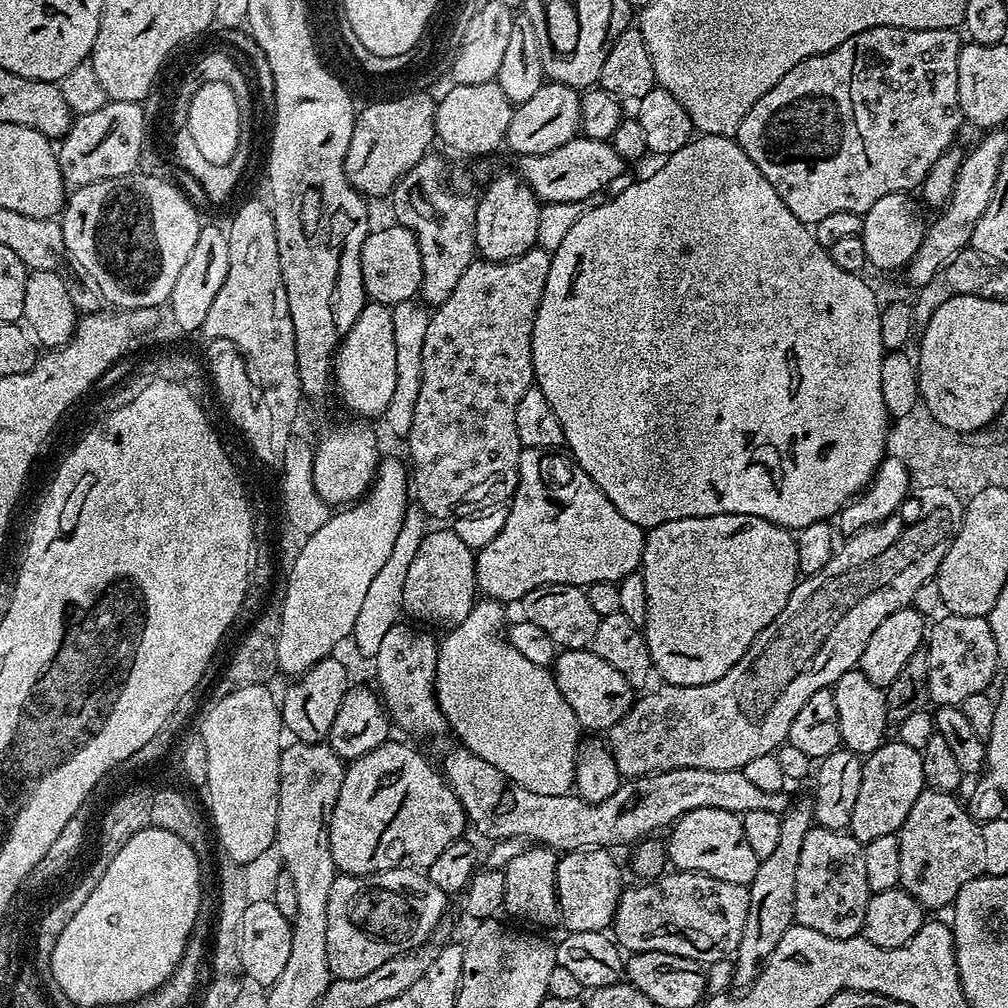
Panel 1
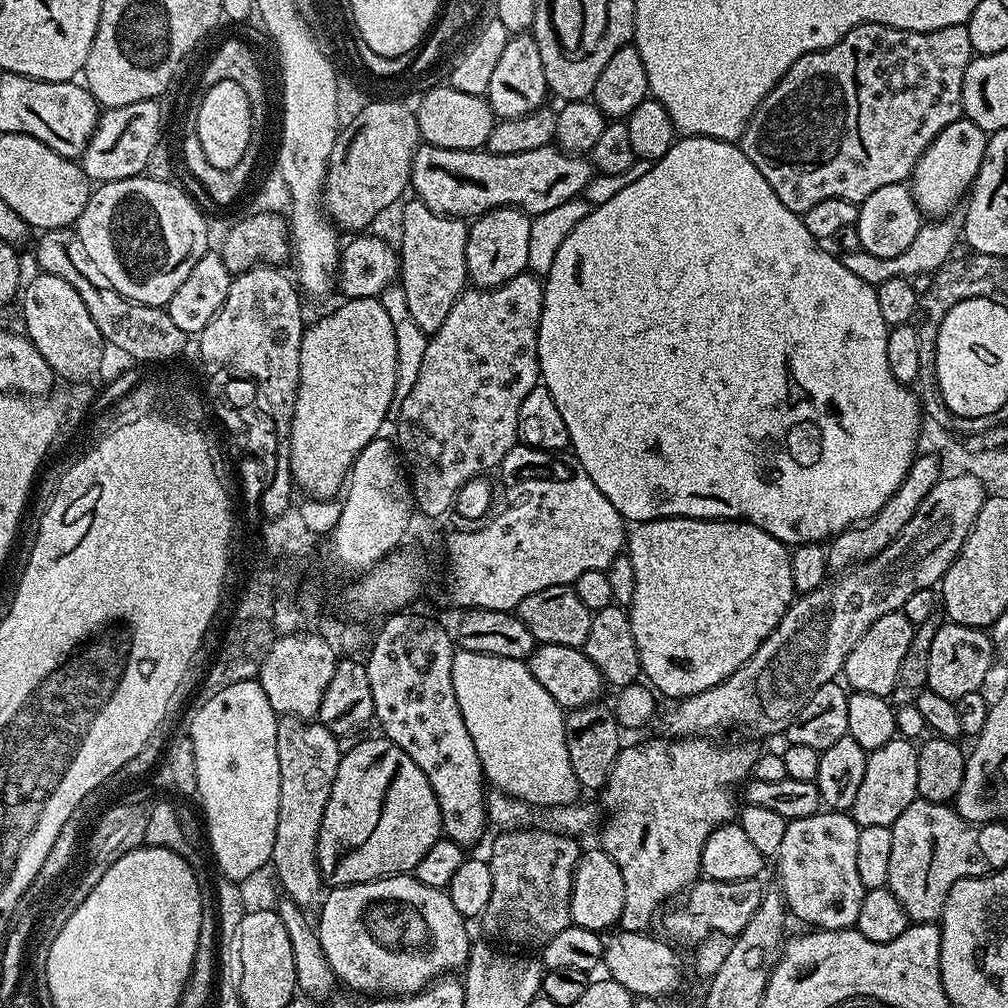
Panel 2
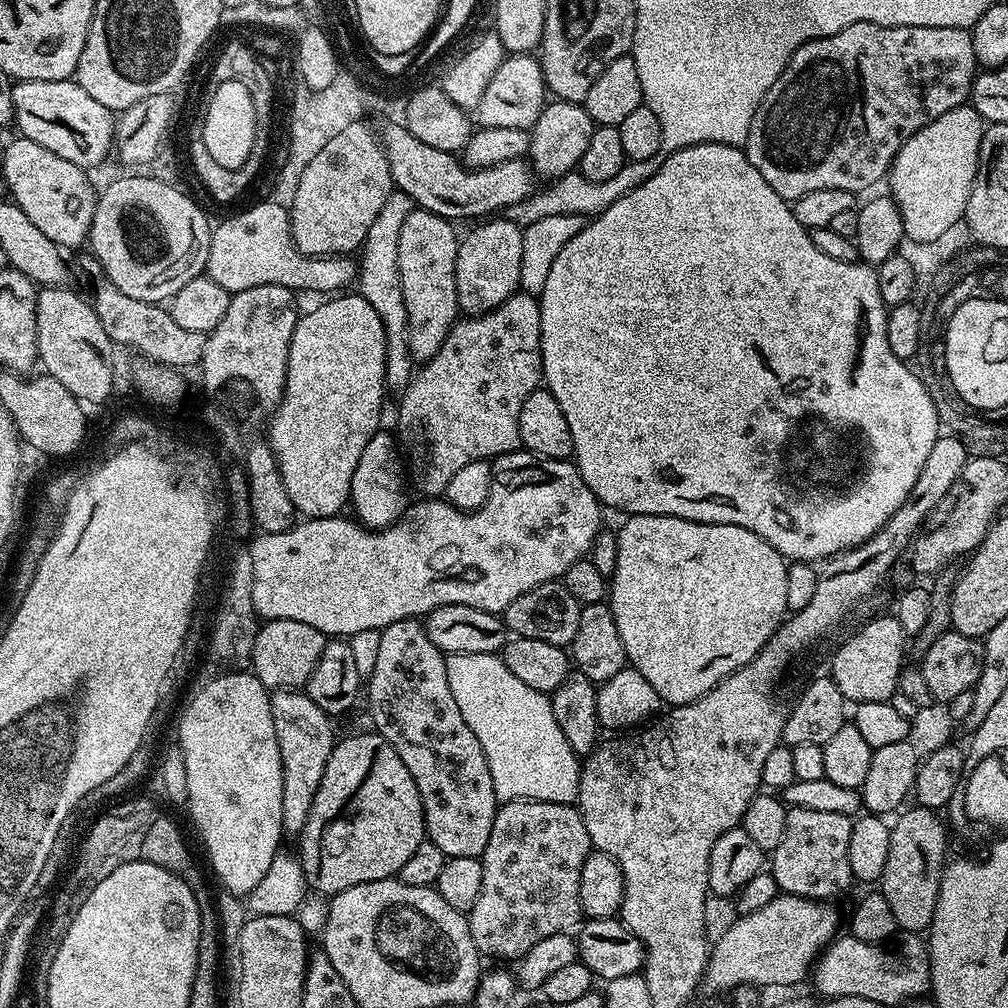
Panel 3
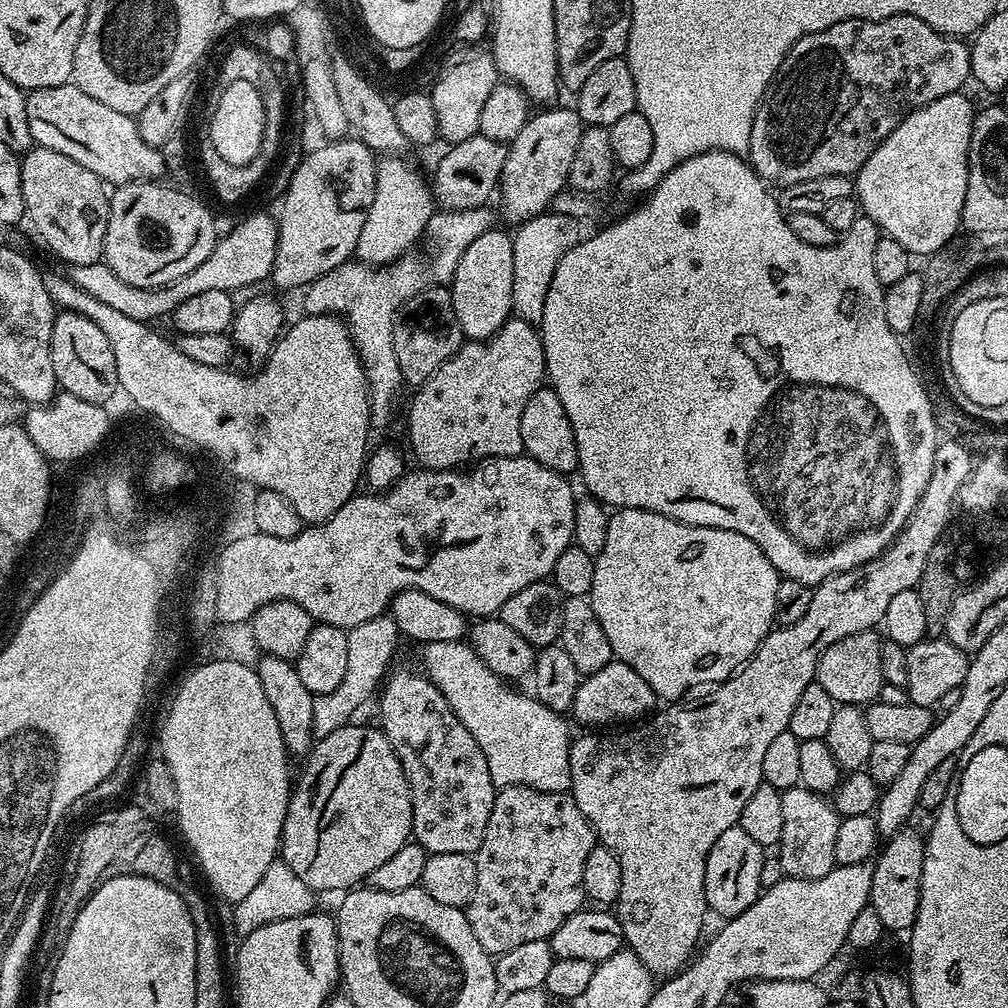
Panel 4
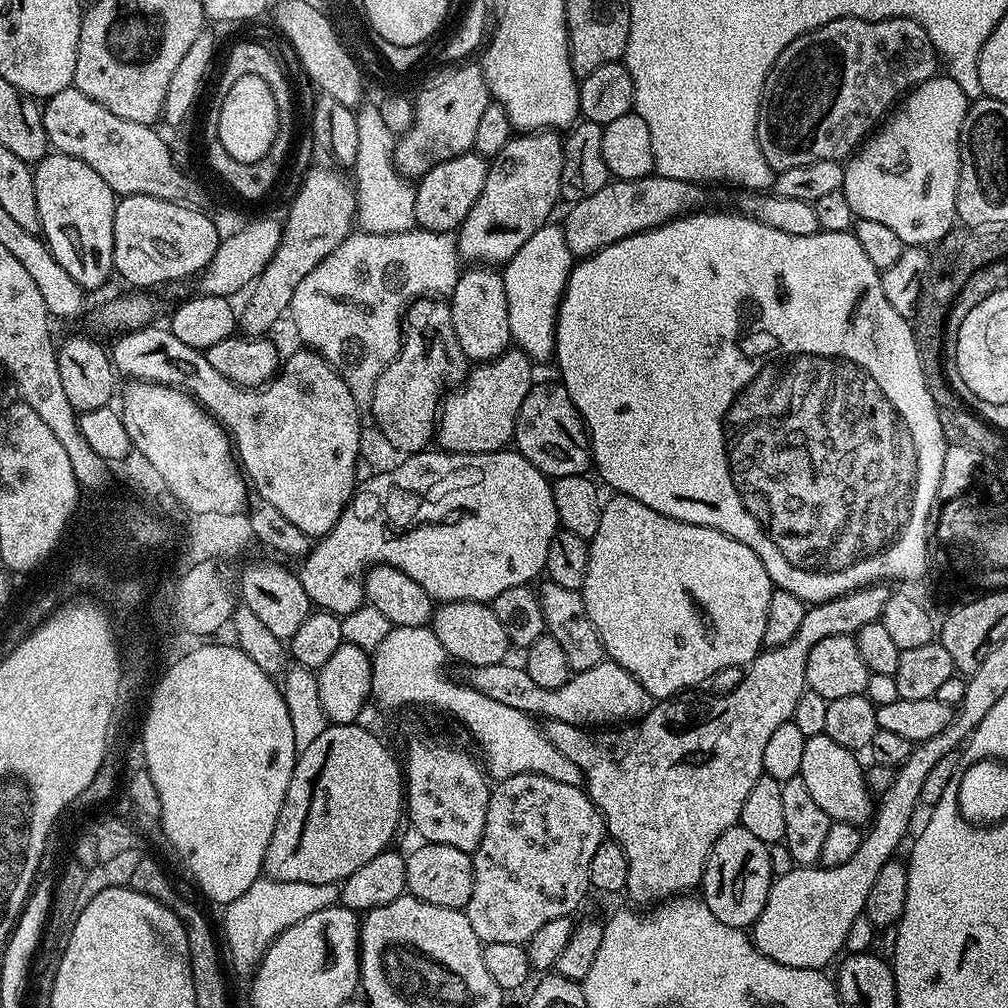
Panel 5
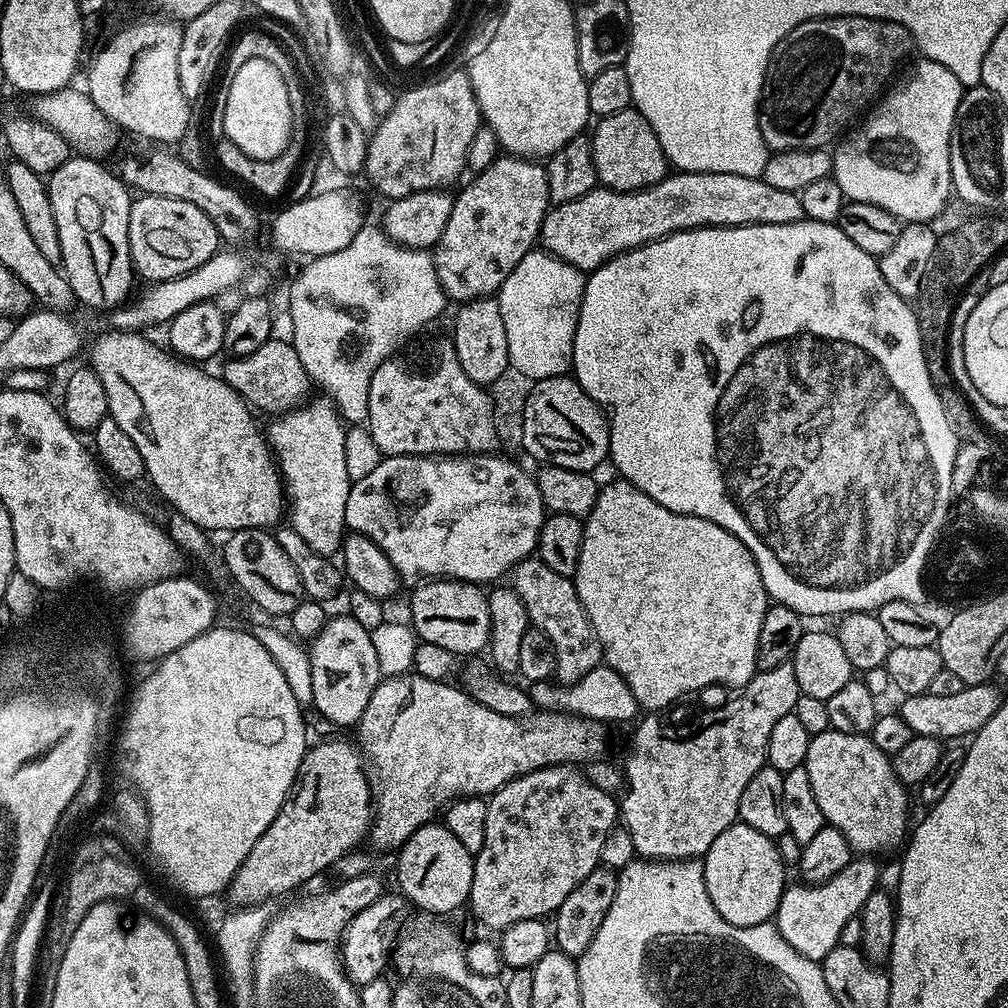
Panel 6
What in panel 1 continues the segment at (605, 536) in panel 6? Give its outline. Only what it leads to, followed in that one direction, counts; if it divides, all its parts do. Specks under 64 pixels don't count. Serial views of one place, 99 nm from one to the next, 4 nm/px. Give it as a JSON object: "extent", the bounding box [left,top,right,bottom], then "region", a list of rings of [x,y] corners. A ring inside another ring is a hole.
{"extent":[638,514,798,686],"region":[[[714,514],[713,516],[691,516],[690,518],[682,518],[681,520],[668,520],[665,524],[659,524],[653,528],[647,529],[644,538],[644,549],[642,550],[642,562],[638,571],[643,574],[646,582],[646,622],[642,626],[644,637],[646,638],[646,646],[650,650],[650,658],[652,666],[657,677],[666,684],[677,684],[678,686],[702,686],[714,682],[718,678],[722,678],[726,674],[726,670],[730,670],[742,658],[742,654],[746,654],[746,650],[754,642],[754,638],[758,638],[758,634],[762,630],[766,630],[766,626],[770,626],[770,622],[774,622],[778,618],[778,614],[782,614],[782,610],[786,606],[786,602],[790,598],[790,594],[796,588],[798,583],[798,550],[796,549],[795,535],[789,529],[778,526],[769,520],[762,518],[754,518],[746,514]]]}

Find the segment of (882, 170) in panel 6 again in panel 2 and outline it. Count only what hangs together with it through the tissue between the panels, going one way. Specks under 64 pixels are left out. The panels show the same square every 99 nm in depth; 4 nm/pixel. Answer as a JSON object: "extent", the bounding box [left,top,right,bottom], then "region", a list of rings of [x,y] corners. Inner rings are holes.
{"extent":[910,118,989,218],"region":[[[961,118],[950,122],[942,134],[930,142],[930,146],[918,158],[916,169],[910,177],[910,189],[921,213],[928,218],[943,218],[953,211],[956,203],[965,199],[966,193],[976,180],[986,154],[989,133],[982,131],[974,122]]]}

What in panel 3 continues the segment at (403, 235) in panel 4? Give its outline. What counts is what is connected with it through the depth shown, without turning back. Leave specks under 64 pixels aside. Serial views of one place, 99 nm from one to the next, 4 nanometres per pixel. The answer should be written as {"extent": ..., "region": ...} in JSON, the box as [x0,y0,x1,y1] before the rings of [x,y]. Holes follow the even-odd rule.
{"extent":[358,190,414,394],"region":[[[399,190],[393,191],[392,196],[386,198],[386,206],[378,210],[378,218],[374,218],[374,226],[370,226],[370,234],[364,240],[362,251],[358,256],[358,295],[366,298],[366,302],[370,302],[374,310],[378,310],[378,318],[382,318],[382,326],[388,343],[384,382],[387,391],[396,392],[395,394],[404,393],[414,375],[414,361],[408,341],[406,302],[398,274],[398,234],[402,234],[402,222],[406,222],[413,207],[409,196],[405,196]]]}

